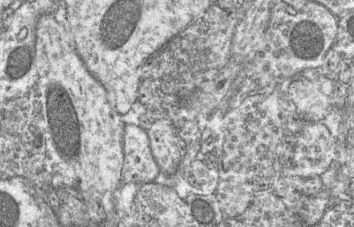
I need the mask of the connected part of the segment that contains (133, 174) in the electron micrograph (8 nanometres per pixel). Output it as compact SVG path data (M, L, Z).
M125 125L123 152L121 184L131 182L140 185L162 178L161 170L151 152L147 131L140 125Z

